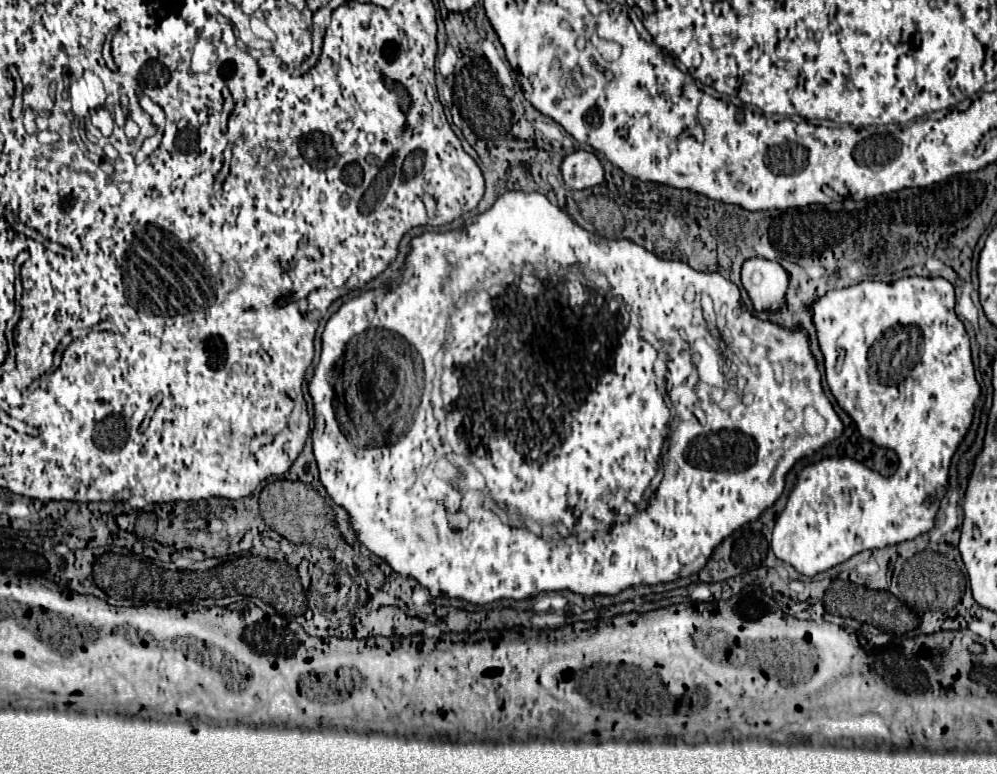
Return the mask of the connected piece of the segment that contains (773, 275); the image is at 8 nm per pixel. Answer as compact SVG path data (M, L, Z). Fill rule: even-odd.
M749 258L741 268L741 284L757 312L779 312L785 304L789 273L779 262Z

